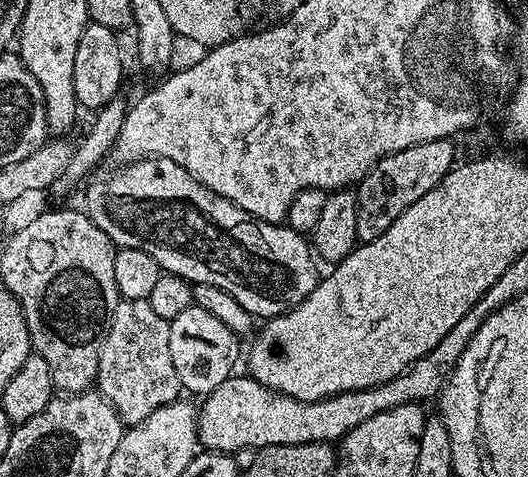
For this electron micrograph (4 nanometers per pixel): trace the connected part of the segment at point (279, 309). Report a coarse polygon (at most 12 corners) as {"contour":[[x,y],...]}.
{"contour":[[168,158],[87,190],[116,247],[229,292],[256,319],[319,283],[292,226]]}

